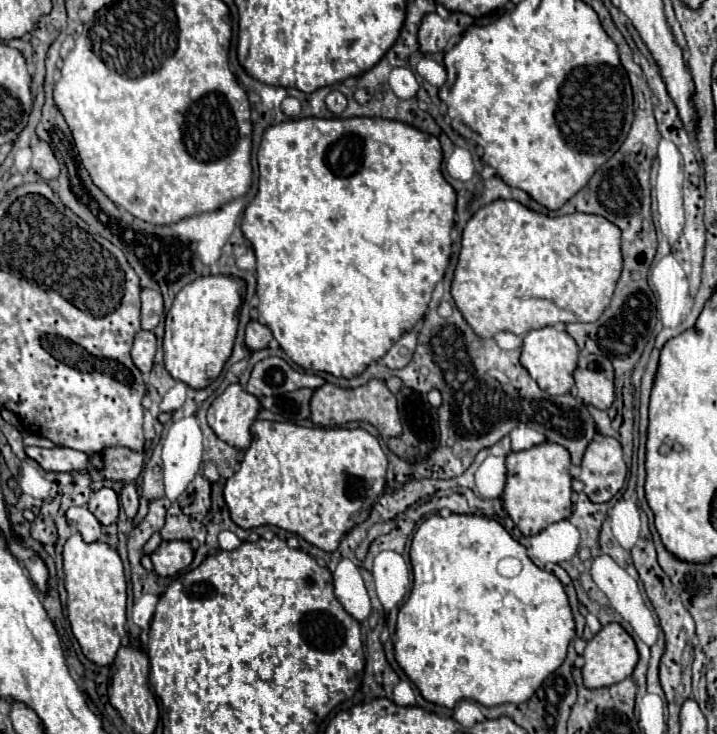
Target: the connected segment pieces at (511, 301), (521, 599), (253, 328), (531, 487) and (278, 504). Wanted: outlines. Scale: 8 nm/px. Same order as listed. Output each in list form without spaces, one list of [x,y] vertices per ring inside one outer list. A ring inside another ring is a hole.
[[[497,199],[481,207],[463,229],[461,253],[453,275],[451,295],[477,337],[493,337],[499,331],[525,335],[527,331],[551,327],[557,323],[597,321],[611,303],[619,275],[621,233],[605,217],[587,213],[549,217],[533,213],[517,201]]]
[[[433,515],[427,521],[423,521],[419,525],[419,529],[412,536],[410,548],[411,570],[413,575],[413,586],[409,599],[405,601],[405,605],[399,609],[397,617],[397,633],[395,633],[395,659],[399,663],[399,667],[407,673],[407,677],[419,687],[423,699],[453,709],[459,701],[463,699],[473,699],[481,705],[487,707],[495,707],[501,703],[525,703],[537,689],[539,685],[545,681],[547,675],[551,675],[563,661],[567,655],[567,647],[569,641],[575,637],[575,623],[573,623],[573,615],[571,615],[571,607],[567,601],[567,595],[563,591],[561,581],[553,575],[547,573],[543,569],[539,569],[529,557],[527,557],[527,549],[517,543],[495,519],[487,519],[487,517],[477,517],[477,515],[449,515],[449,517],[439,517]],[[503,557],[517,557],[523,561],[523,573],[507,579],[501,577],[497,573],[497,563]]]
[[[251,321],[247,325],[247,331],[245,331],[245,345],[251,349],[251,351],[257,351],[257,349],[263,349],[269,345],[269,341],[273,339],[273,333],[267,325],[261,325],[259,321]]]
[[[541,443],[527,451],[507,455],[507,483],[503,491],[503,509],[515,527],[525,535],[537,535],[547,525],[571,517],[571,459],[569,451],[557,443]]]
[[[255,421],[251,425],[251,447],[245,451],[239,471],[225,483],[225,501],[231,519],[243,529],[275,525],[303,537],[307,543],[335,551],[339,539],[351,527],[363,523],[385,489],[387,455],[379,441],[365,429],[303,427],[285,421]]]

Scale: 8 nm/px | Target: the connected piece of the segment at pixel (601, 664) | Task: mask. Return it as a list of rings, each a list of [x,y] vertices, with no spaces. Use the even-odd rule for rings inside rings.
[[[609,623],[587,643],[583,659],[585,659],[585,665],[581,671],[583,671],[585,687],[599,689],[599,687],[615,685],[617,681],[627,679],[637,665],[639,653],[637,653],[637,647],[635,647],[635,641],[631,639],[631,635],[619,623]]]

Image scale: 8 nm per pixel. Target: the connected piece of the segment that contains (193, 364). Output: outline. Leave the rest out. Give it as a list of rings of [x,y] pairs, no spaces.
[[[209,275],[209,277],[199,277],[197,281],[185,285],[185,289],[181,289],[181,293],[177,293],[173,307],[165,319],[165,339],[163,339],[165,367],[173,379],[183,381],[185,385],[189,385],[193,389],[205,389],[221,375],[223,365],[227,363],[227,359],[231,357],[231,351],[233,351],[243,291],[245,291],[245,283],[235,277]]]

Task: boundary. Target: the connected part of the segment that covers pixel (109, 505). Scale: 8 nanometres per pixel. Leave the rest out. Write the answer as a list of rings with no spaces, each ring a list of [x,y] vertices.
[[[99,489],[87,503],[89,511],[97,517],[101,525],[111,525],[119,517],[119,497],[113,489]]]

